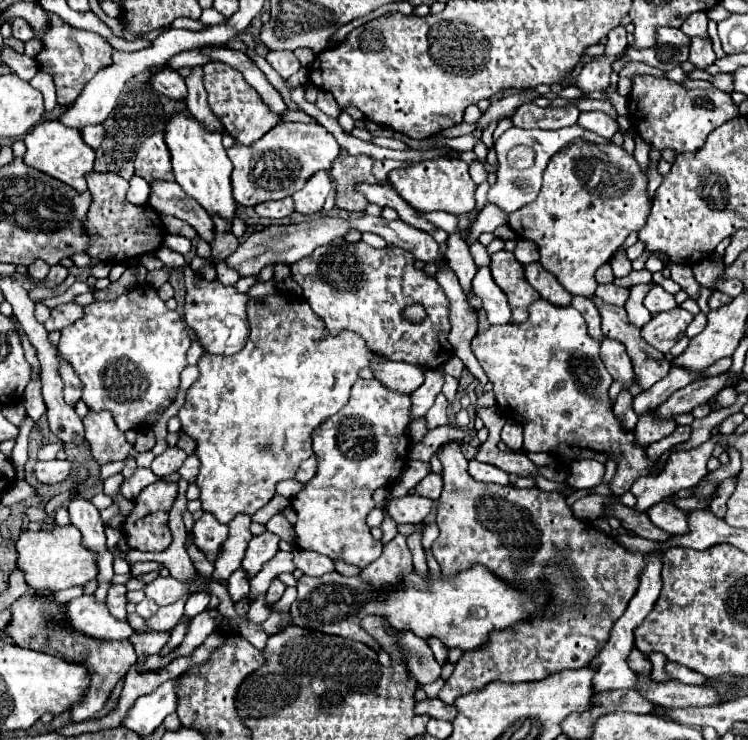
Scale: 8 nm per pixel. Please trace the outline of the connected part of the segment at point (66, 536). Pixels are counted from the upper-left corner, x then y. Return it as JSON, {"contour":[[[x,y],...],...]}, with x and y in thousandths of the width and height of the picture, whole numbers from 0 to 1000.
{"contour":[[[74,708],[71,716],[52,716],[52,719],[33,716],[23,730],[23,749],[25,749],[23,765],[33,773],[41,797],[79,800],[95,792],[111,792],[132,773],[127,749],[122,749],[122,743],[116,743],[108,735],[108,719],[98,708],[90,711]]]}

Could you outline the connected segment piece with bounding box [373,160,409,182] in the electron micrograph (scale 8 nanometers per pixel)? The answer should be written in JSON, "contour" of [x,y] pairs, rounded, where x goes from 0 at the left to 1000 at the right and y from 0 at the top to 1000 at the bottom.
{"contour":[[[501,216],[501,219],[499,219],[499,235],[501,235],[501,241],[504,241],[507,246],[512,246],[523,230],[544,227],[544,224],[547,224],[544,219],[531,219],[531,216]]]}

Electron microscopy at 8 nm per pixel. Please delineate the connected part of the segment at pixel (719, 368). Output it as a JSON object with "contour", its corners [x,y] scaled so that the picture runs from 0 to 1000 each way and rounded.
{"contour":[[[964,484],[961,489],[956,489],[956,495],[951,495],[951,500],[940,500],[943,508],[961,508],[967,503],[972,503],[977,497],[977,484]]]}

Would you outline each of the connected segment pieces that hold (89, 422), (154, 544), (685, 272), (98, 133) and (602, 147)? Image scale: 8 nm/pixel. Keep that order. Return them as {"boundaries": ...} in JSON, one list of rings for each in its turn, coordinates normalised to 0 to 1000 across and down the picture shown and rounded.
{"boundaries":[[[[119,557],[111,568],[114,595],[122,603],[124,622],[138,630],[143,624],[167,622],[178,603],[167,595],[167,586],[156,581],[146,557]]],[[[213,649],[202,657],[197,657],[180,676],[180,686],[175,692],[175,697],[170,697],[167,708],[164,708],[164,722],[172,727],[175,741],[180,743],[194,743],[194,746],[215,746],[229,735],[229,719],[223,714],[223,700],[226,700],[226,689],[234,678],[237,670],[237,654],[234,651],[223,651],[223,649]]],[[[889,354],[892,359],[894,359],[894,365],[897,365],[897,376],[921,397],[921,403],[926,403],[926,405],[932,405],[934,403],[934,392],[937,392],[937,386],[932,384],[932,378],[926,376],[926,368],[924,368],[924,362],[910,362],[908,357],[897,357],[897,354]]],[[[132,168],[132,170],[114,170],[114,173],[108,176],[108,184],[111,184],[111,189],[114,189],[124,203],[130,203],[130,200],[135,197],[135,192],[138,192],[140,176],[138,176],[135,168]]],[[[769,189],[747,203],[726,235],[726,254],[715,273],[680,289],[680,305],[694,322],[713,324],[723,341],[723,359],[766,400],[795,397],[795,365],[814,354],[844,314],[854,314],[870,286],[865,241],[846,208],[820,192],[793,195]]]]}

